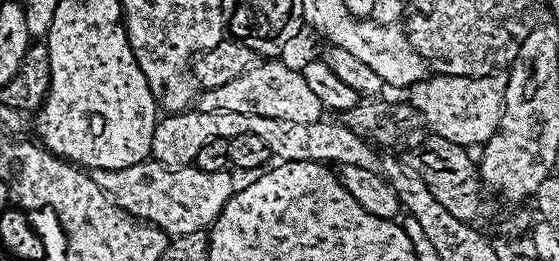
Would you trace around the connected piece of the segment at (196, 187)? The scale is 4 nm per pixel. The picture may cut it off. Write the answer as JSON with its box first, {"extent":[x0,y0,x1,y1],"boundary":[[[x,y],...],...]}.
{"extent":[91,159,237,238],"boundary":[[[152,159],[140,161],[131,167],[95,169],[91,173],[95,183],[116,202],[119,208],[125,209],[131,217],[159,226],[166,236],[172,238],[204,232],[212,226],[218,215],[221,214],[223,207],[236,192],[237,183],[234,183],[232,175],[234,176],[227,169],[223,172],[203,172],[199,171],[194,165],[181,166],[175,169]]]}

